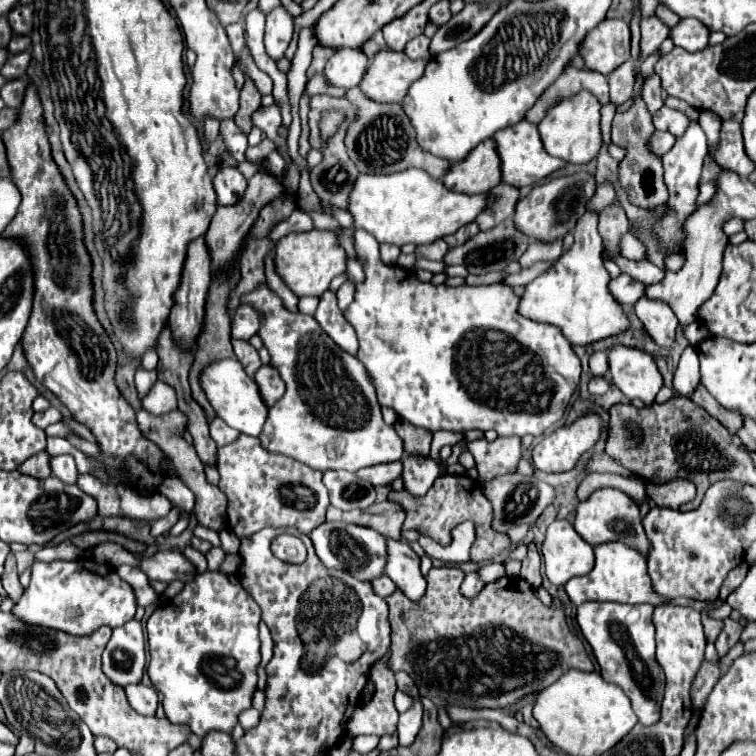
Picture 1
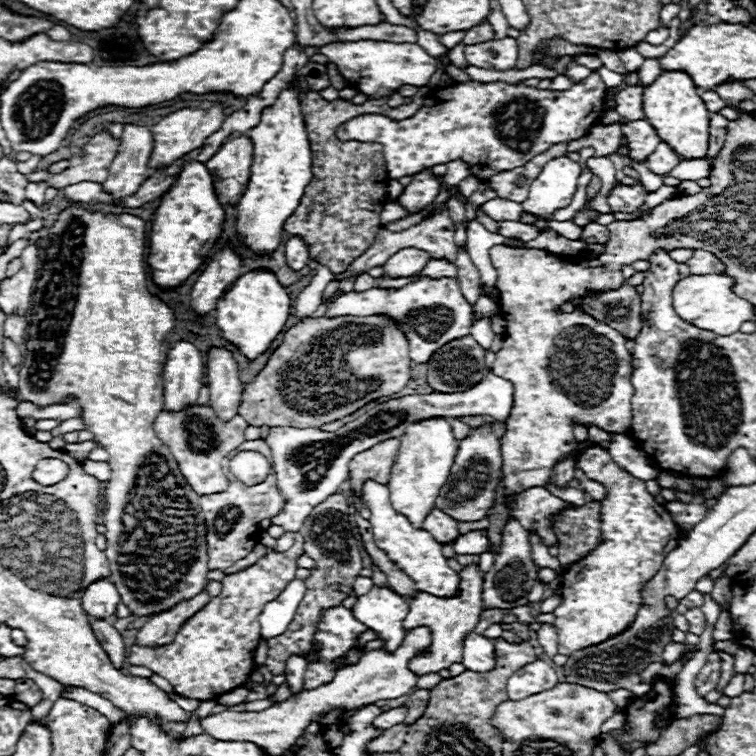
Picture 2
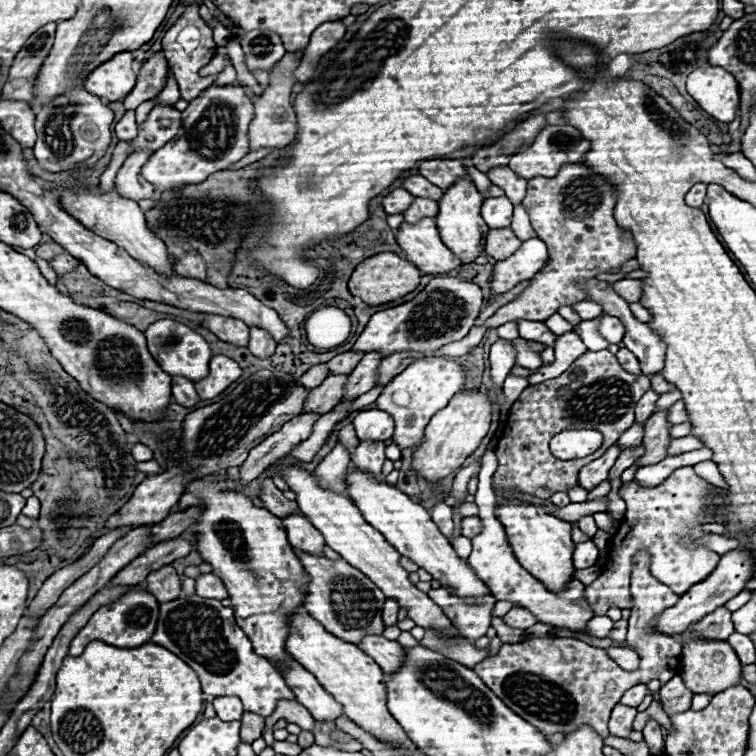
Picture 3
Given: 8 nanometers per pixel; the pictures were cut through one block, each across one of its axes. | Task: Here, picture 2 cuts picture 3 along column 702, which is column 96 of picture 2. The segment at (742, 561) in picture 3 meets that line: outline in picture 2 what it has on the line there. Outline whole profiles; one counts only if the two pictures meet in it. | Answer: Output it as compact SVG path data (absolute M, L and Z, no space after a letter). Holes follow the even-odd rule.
M100 578L98 582L92 582L82 594L82 606L86 614L96 618L110 618L116 612L118 604L120 594L110 578Z

